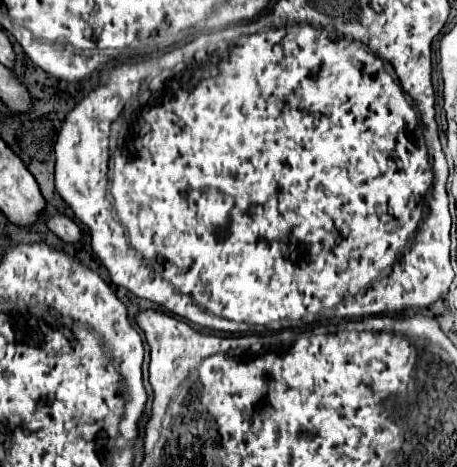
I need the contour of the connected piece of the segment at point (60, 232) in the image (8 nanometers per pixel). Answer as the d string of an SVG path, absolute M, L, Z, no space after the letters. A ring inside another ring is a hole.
M55 215L55 217L47 217L47 227L65 243L79 243L81 241L81 229L77 227L77 223L73 223L69 217L65 215Z

